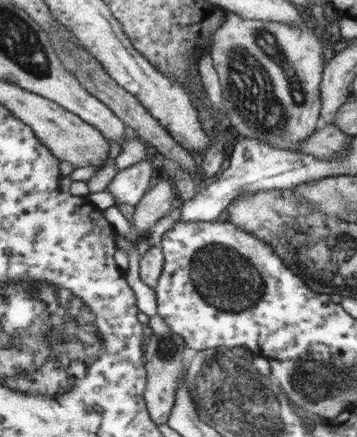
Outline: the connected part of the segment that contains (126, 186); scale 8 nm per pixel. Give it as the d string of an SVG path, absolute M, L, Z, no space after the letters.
M150 160L141 161L138 165L118 172L106 188L116 196L117 205L137 206L143 197L153 188L154 165Z

